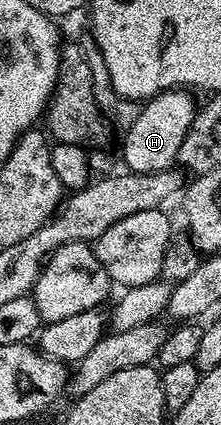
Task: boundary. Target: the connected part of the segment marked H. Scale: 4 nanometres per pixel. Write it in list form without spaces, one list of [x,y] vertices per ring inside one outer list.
[[[188,89],[159,91],[143,104],[134,125],[123,132],[124,163],[129,172],[152,174],[164,171],[176,163],[178,149],[182,149],[182,137],[190,129],[198,110],[198,103],[192,100],[193,92]]]

